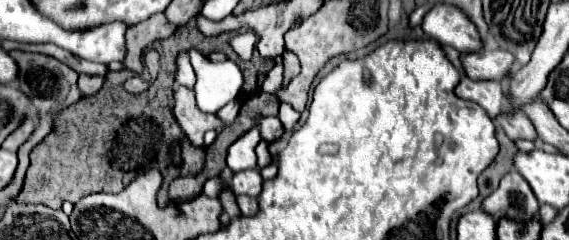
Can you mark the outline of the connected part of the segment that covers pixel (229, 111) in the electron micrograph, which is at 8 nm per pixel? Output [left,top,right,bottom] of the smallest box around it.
[217,100,241,124]

